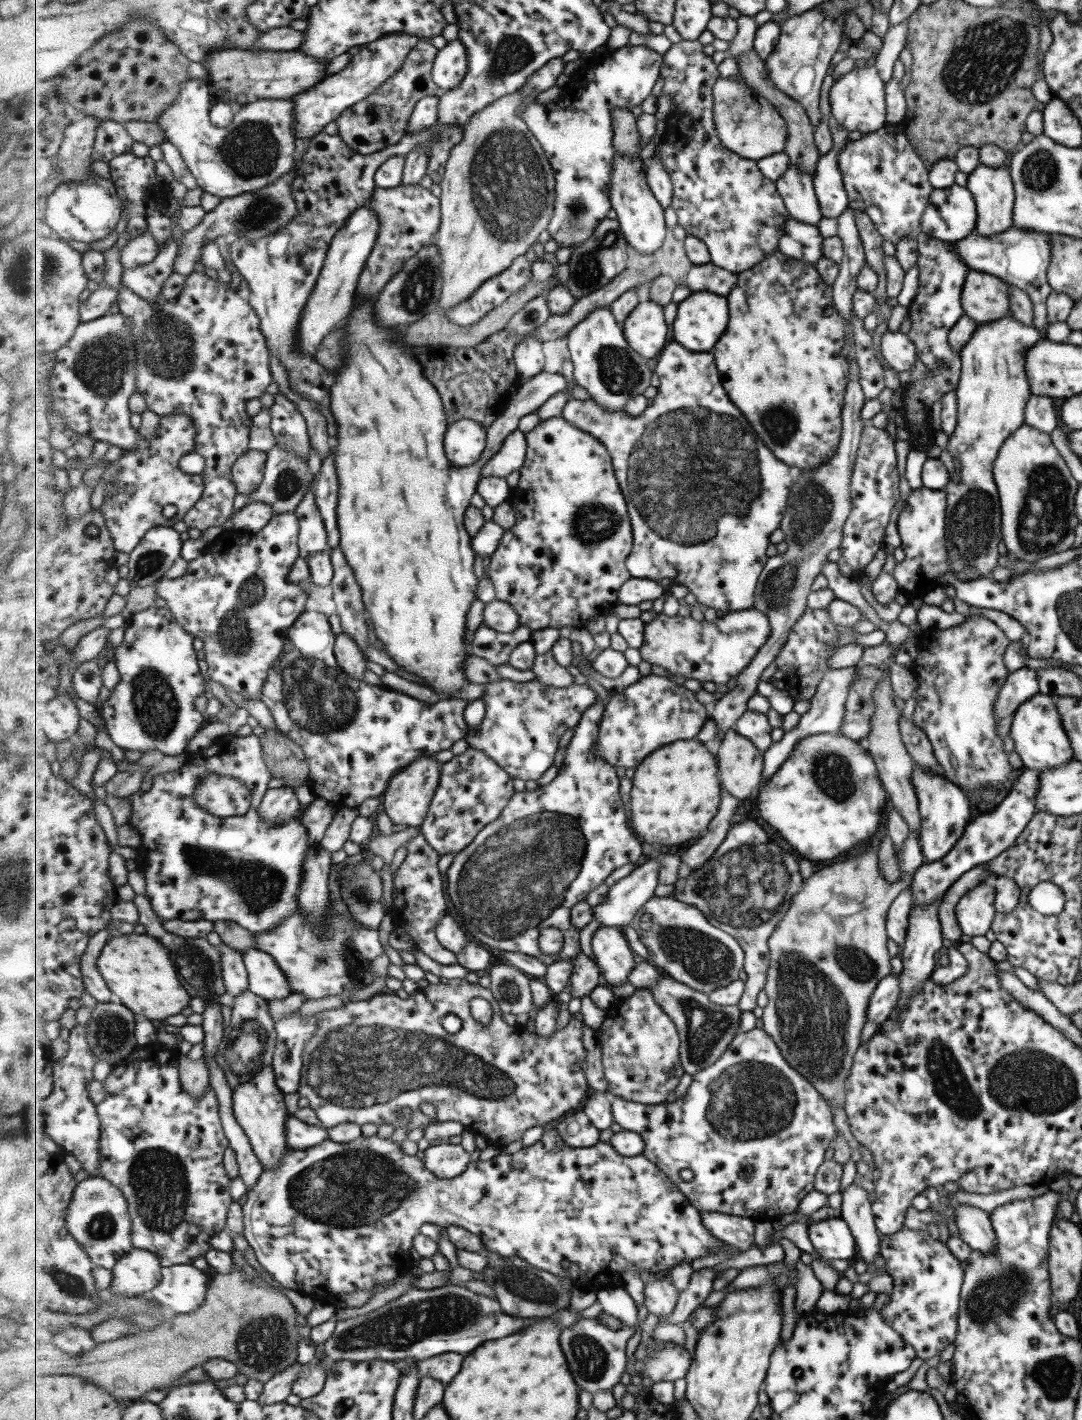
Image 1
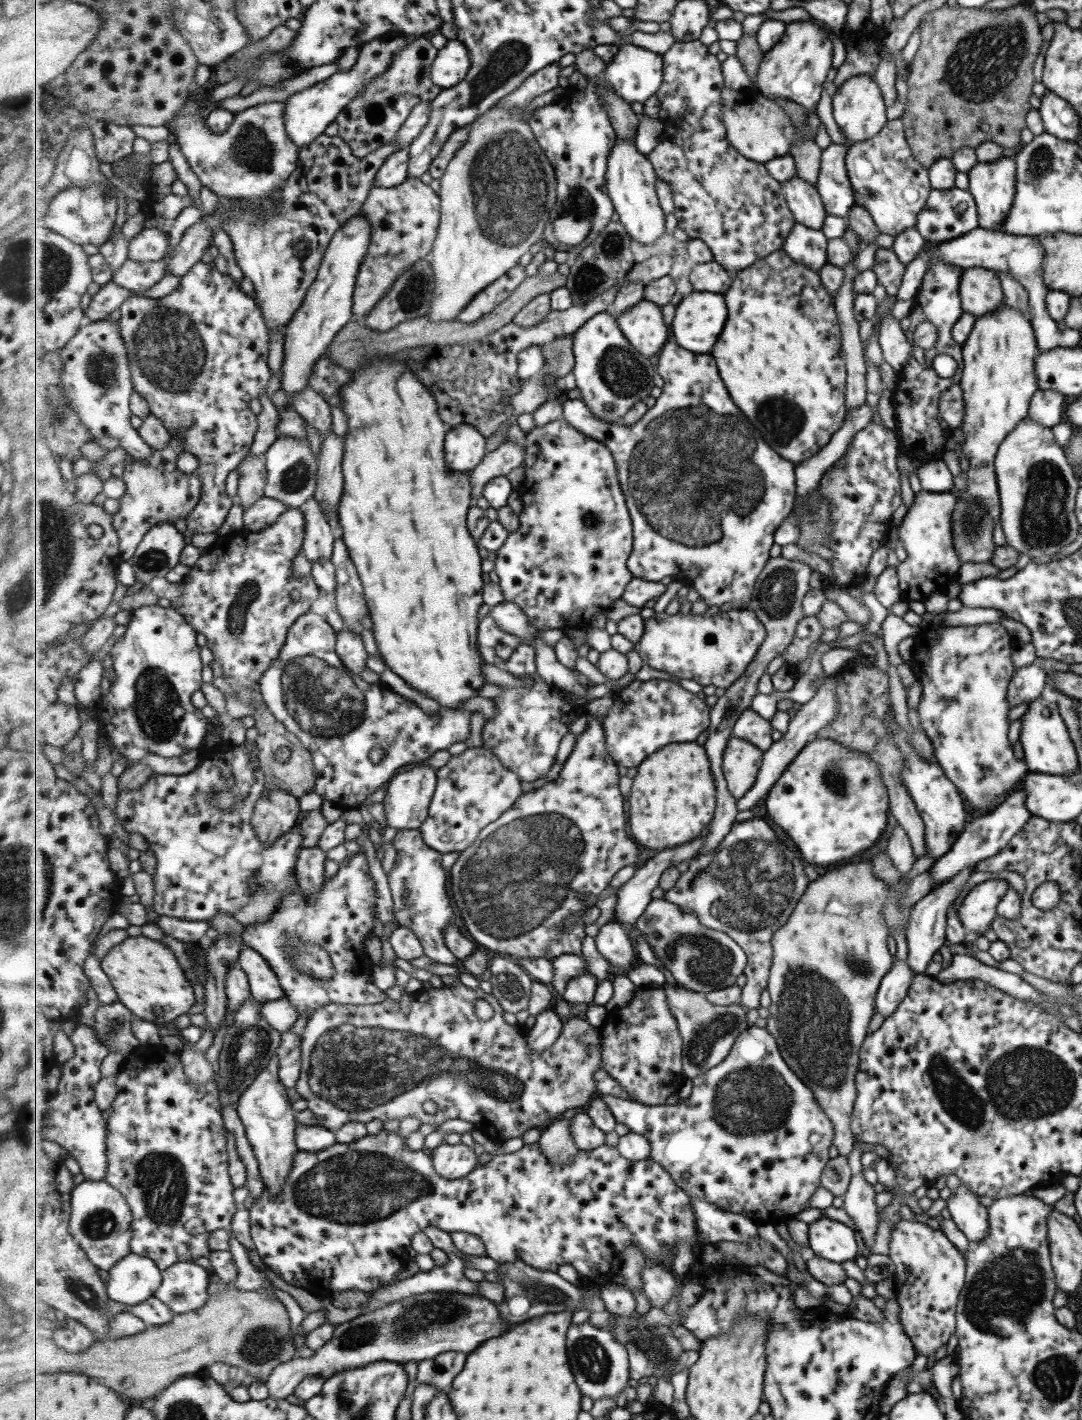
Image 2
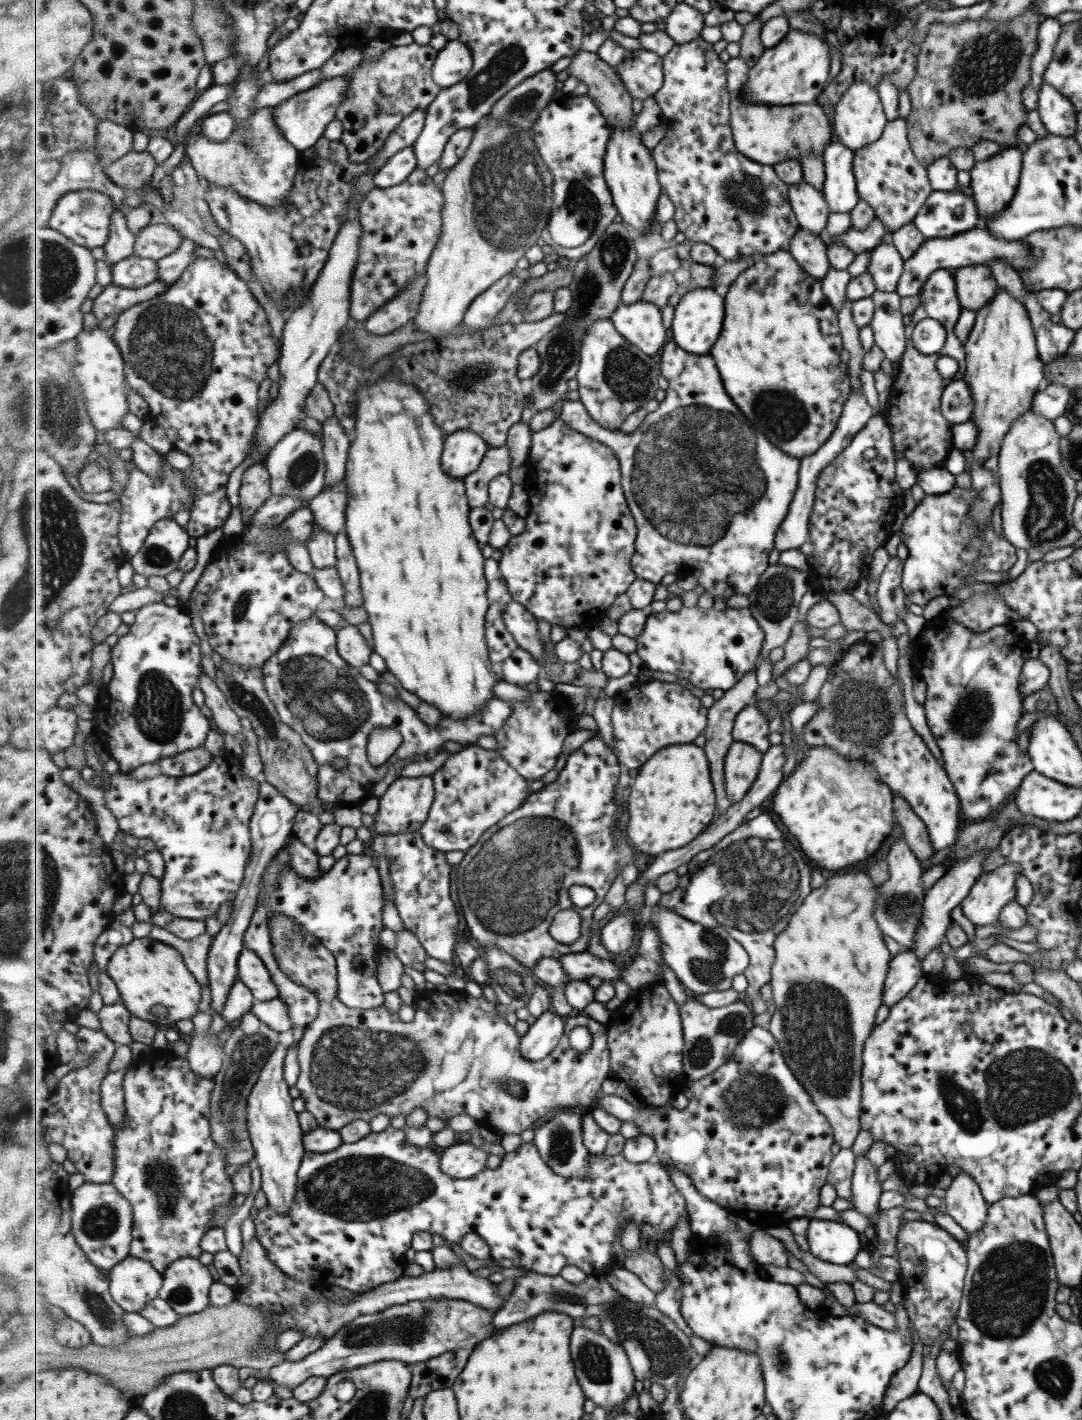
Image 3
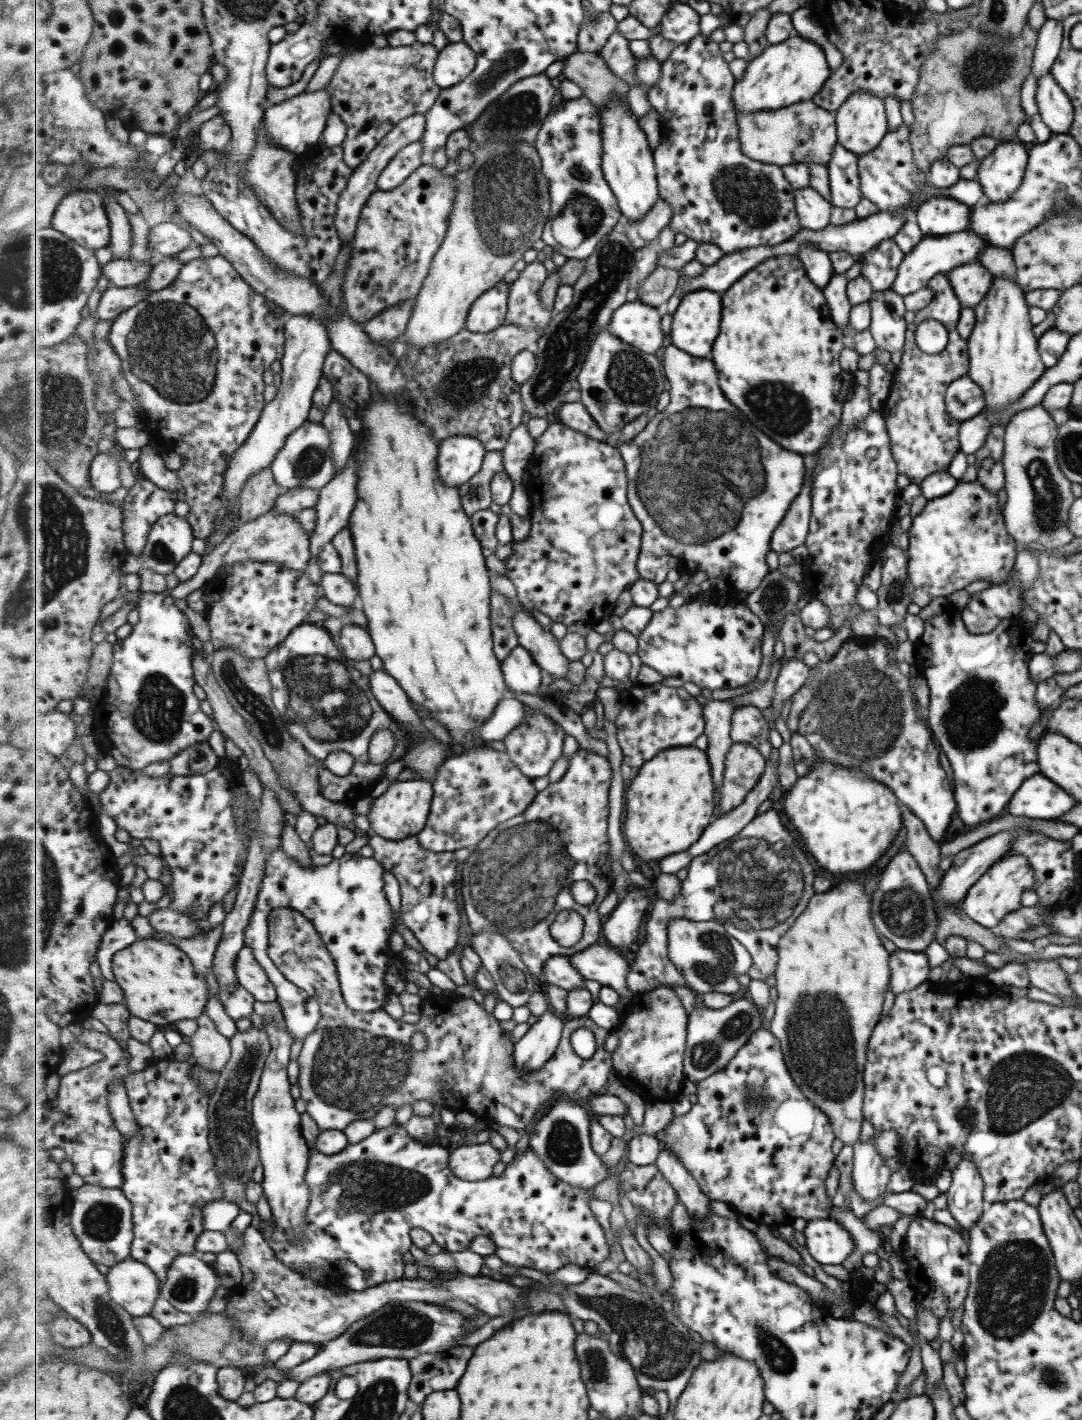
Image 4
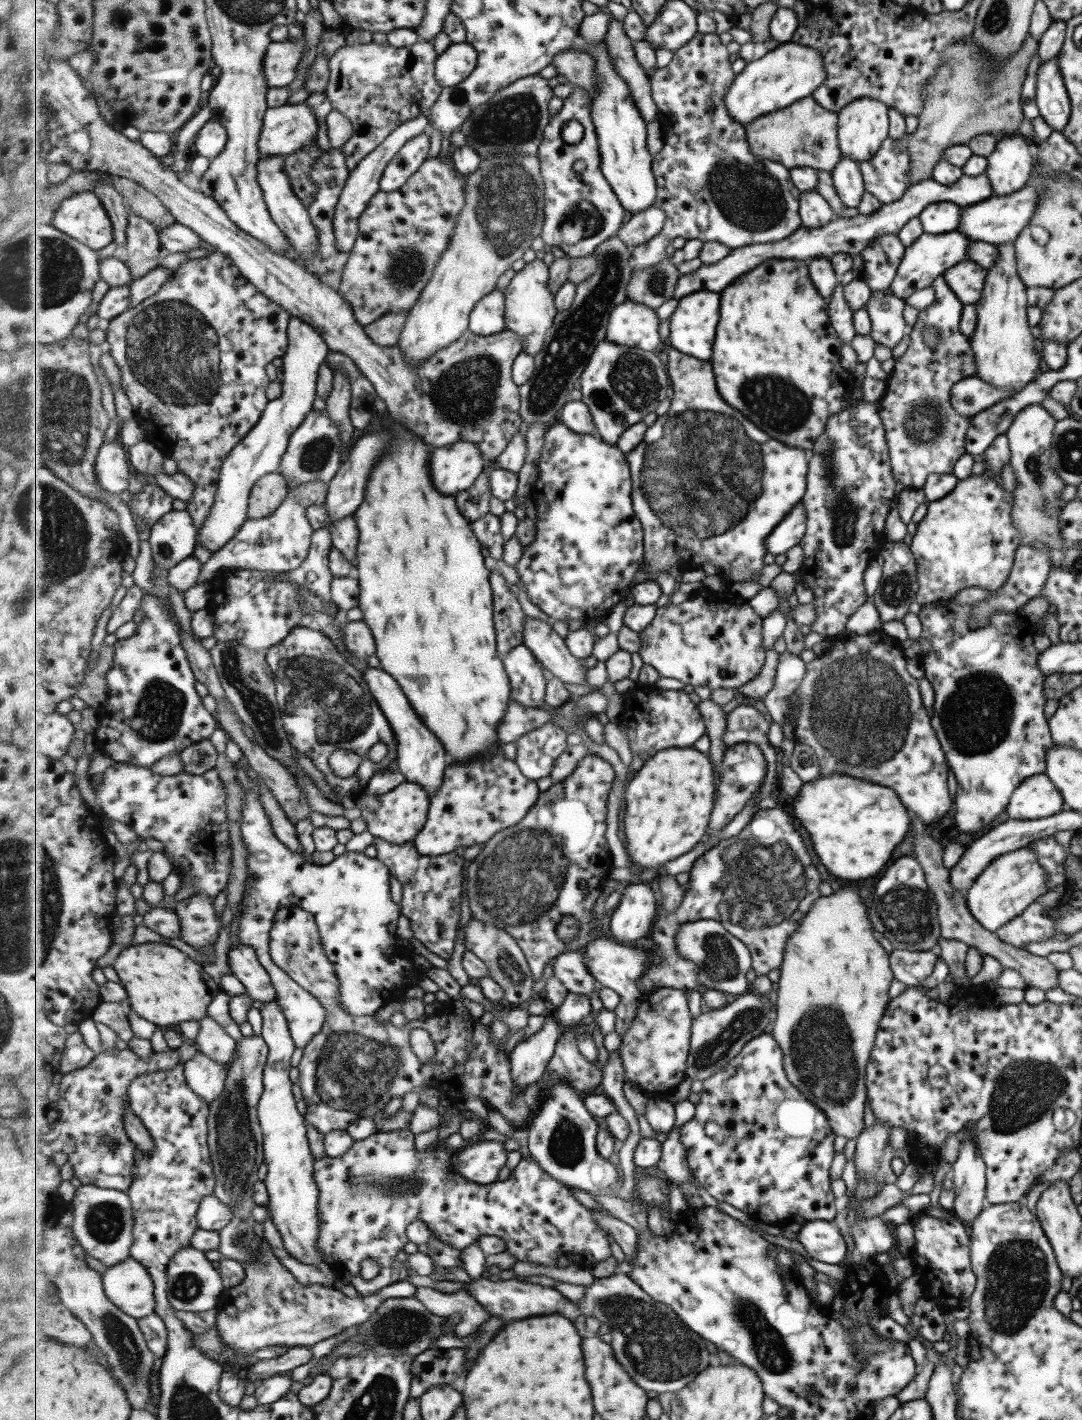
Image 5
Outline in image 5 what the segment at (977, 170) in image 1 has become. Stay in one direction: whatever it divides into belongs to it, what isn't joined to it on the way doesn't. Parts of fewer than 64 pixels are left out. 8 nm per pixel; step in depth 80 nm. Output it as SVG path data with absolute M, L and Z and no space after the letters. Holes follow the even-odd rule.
M1019 134L998 136L993 152L986 156L985 176L992 188L992 197L999 198L1018 191L1027 180L1030 168L1032 167L1033 145L1029 140Z

